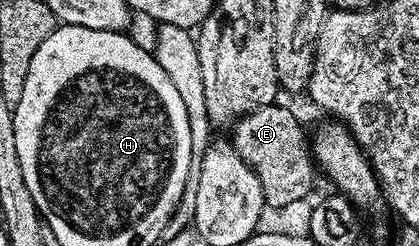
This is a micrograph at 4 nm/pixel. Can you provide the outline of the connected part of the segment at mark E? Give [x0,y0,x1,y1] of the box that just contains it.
[231,105,319,210]

